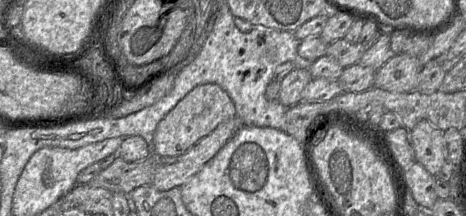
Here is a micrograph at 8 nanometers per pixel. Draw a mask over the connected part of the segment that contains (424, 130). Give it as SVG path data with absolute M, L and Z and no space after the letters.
M428 120L419 121L410 130L410 142L414 150L415 161L424 166L433 176L446 162L443 132Z

